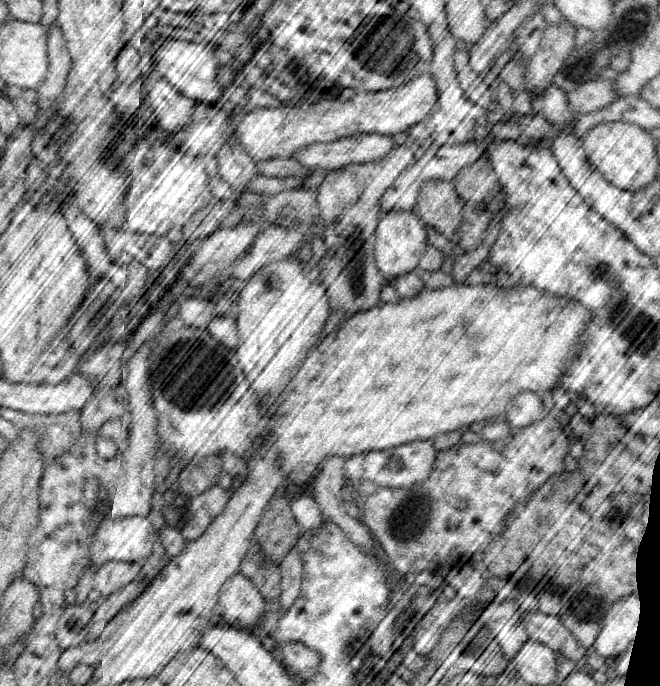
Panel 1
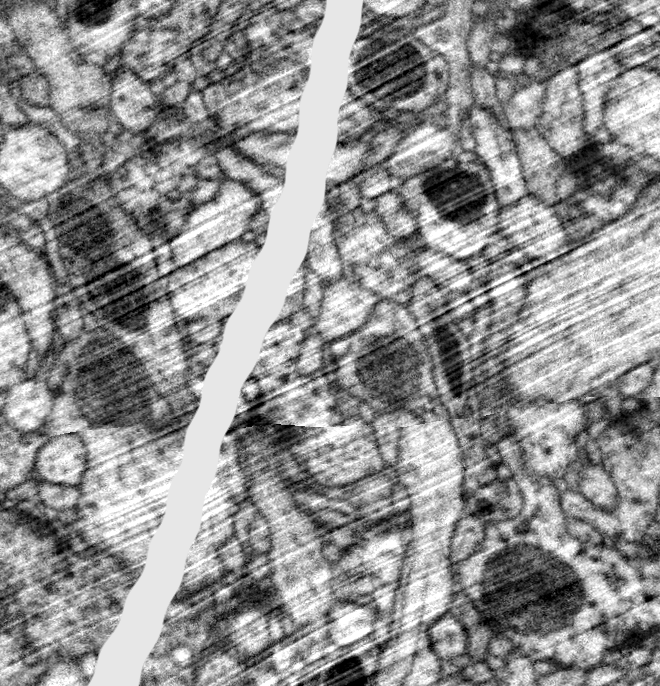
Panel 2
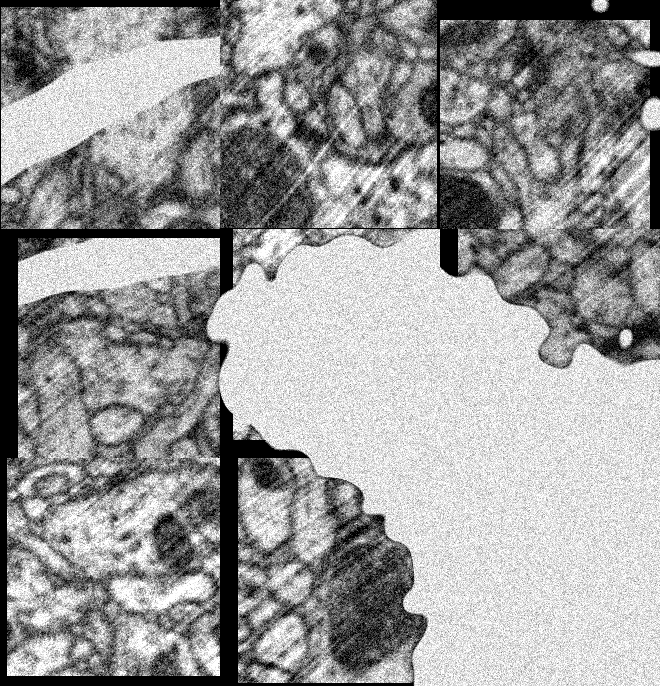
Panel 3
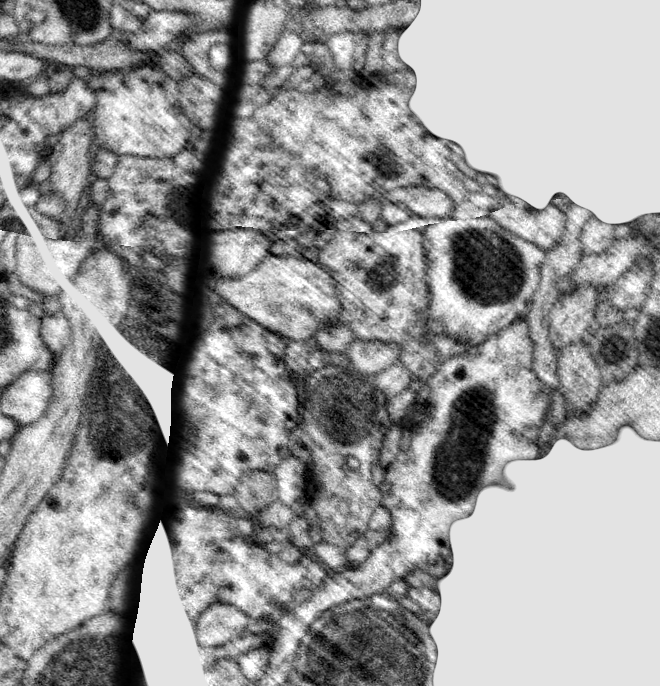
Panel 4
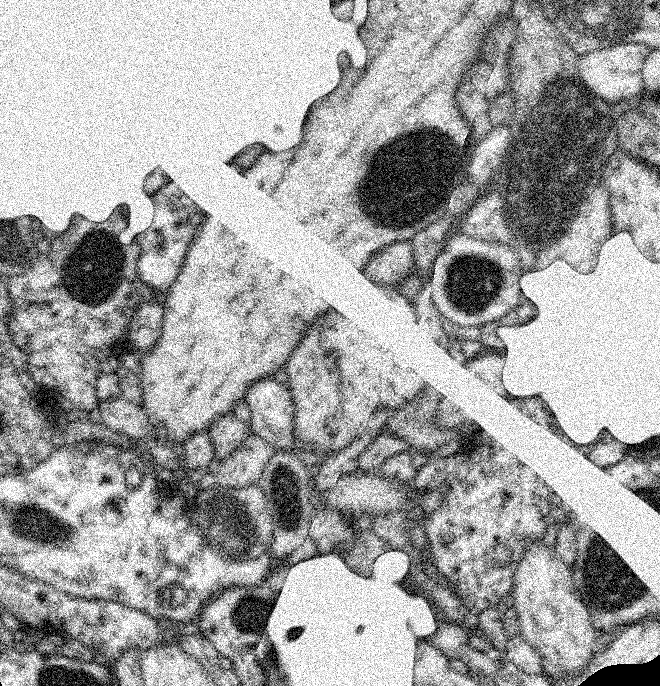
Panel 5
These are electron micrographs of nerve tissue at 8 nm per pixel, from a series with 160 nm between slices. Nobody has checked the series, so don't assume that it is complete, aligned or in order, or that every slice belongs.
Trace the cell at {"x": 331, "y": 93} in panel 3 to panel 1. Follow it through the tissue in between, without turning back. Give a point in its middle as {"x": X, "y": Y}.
{"x": 405, "y": 466}

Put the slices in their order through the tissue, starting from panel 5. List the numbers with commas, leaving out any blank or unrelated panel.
5, 1, 2, 3, 4

